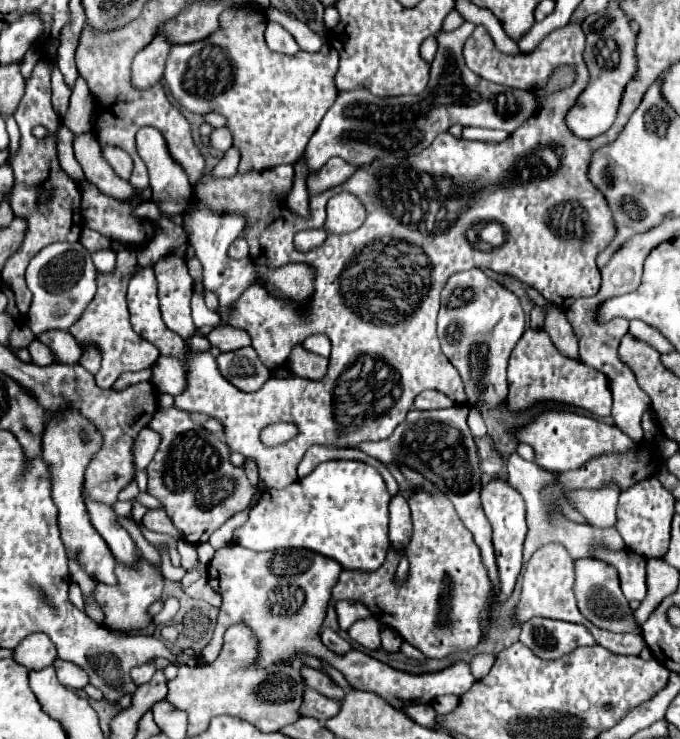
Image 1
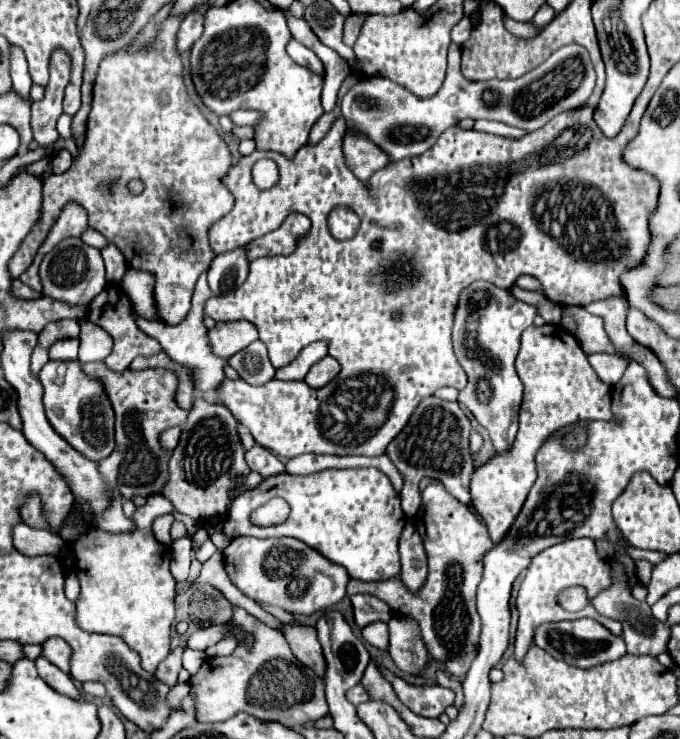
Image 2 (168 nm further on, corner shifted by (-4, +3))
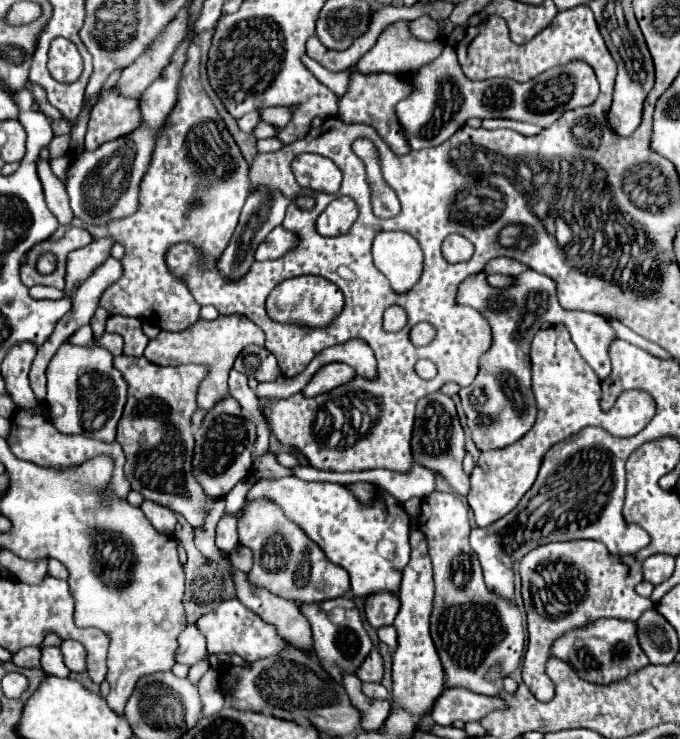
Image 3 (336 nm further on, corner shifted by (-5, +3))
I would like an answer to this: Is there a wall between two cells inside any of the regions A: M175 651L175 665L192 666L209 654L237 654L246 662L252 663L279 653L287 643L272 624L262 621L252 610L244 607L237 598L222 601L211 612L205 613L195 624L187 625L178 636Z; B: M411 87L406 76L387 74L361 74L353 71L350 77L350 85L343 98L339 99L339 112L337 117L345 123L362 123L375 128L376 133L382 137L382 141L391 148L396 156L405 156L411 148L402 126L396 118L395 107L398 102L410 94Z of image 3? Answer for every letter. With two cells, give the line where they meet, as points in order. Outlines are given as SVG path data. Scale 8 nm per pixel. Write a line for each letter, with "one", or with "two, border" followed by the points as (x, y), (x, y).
A: two, border (195, 624), (205, 639), (207, 652)
B: one

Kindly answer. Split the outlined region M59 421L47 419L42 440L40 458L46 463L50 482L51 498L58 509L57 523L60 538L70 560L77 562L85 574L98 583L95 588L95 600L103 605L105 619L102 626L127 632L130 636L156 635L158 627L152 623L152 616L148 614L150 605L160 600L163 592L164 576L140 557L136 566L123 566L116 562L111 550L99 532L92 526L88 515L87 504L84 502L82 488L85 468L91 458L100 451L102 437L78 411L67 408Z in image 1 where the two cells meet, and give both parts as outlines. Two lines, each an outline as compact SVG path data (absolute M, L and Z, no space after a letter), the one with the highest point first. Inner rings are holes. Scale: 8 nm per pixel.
M67 408L59 421L47 419L42 440L40 458L46 463L50 482L51 498L58 509L57 523L60 538L70 560L77 562L85 574L95 582L102 585L118 585L115 566L116 559L108 550L107 543L99 532L92 526L88 515L87 504L84 502L82 488L85 468L91 458L100 451L102 437L96 431L94 424L90 423L78 411Z
M140 557L136 566L123 566L122 563L116 562L115 566L118 585L102 585L99 583L95 588L95 600L103 605L105 619L102 626L108 629L116 629L127 632L130 636L156 635L158 627L152 623L152 616L148 614L150 605L160 600L163 592L164 576L149 564L147 560Z

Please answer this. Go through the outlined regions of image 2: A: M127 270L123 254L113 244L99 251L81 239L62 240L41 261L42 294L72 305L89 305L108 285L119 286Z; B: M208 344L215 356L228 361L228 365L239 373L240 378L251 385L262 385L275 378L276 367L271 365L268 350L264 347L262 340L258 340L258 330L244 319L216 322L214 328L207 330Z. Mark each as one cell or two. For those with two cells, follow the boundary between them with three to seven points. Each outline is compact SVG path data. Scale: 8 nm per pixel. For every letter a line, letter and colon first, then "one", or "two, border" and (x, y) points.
A: two, border (100, 251), (105, 268), (105, 281), (108, 284)
B: two, border (257, 339), (254, 339), (244, 348), (237, 351), (228, 360)

